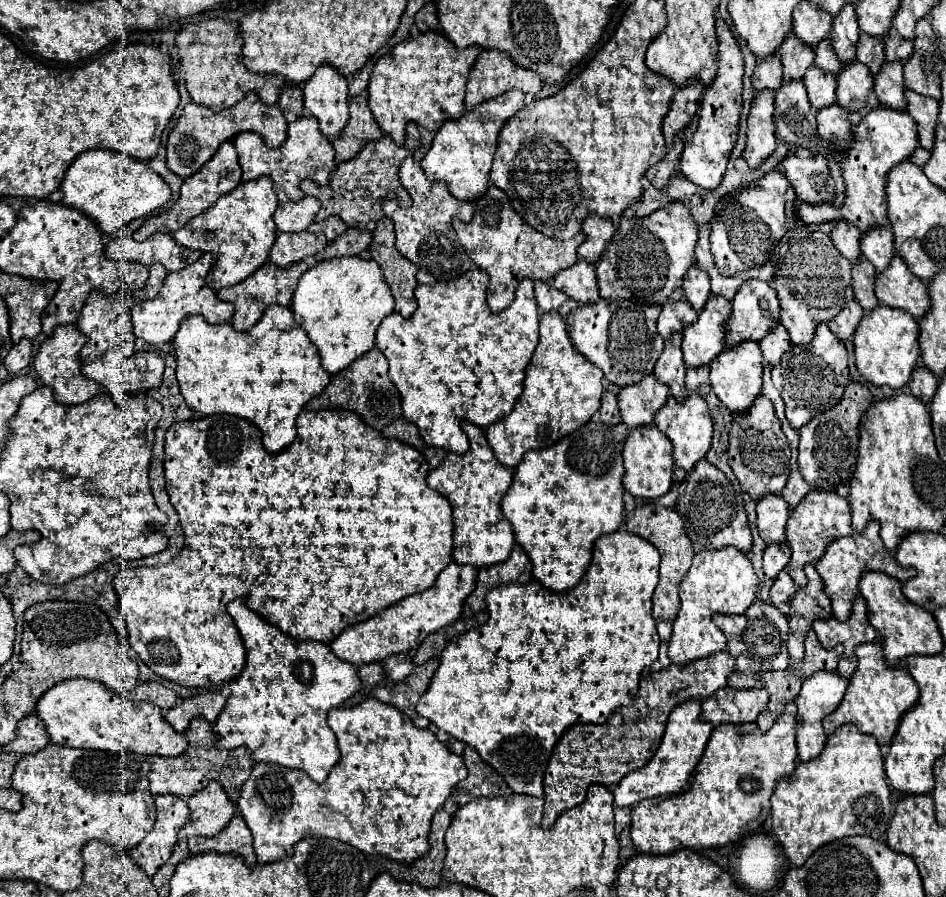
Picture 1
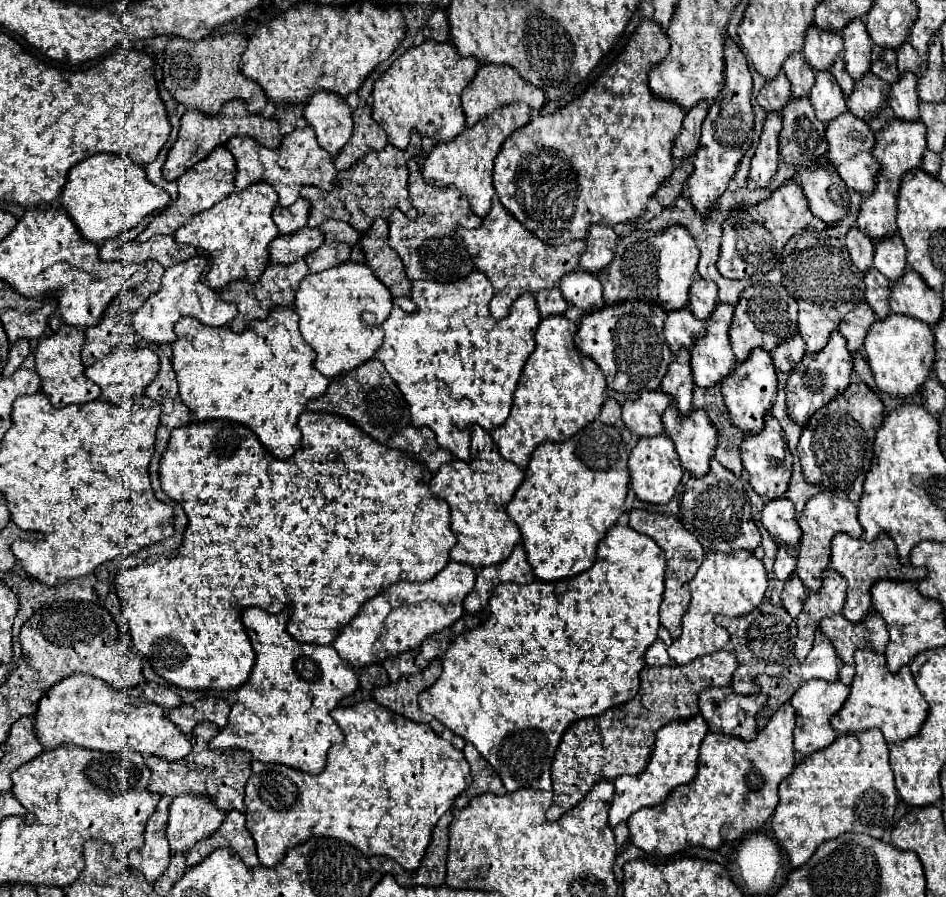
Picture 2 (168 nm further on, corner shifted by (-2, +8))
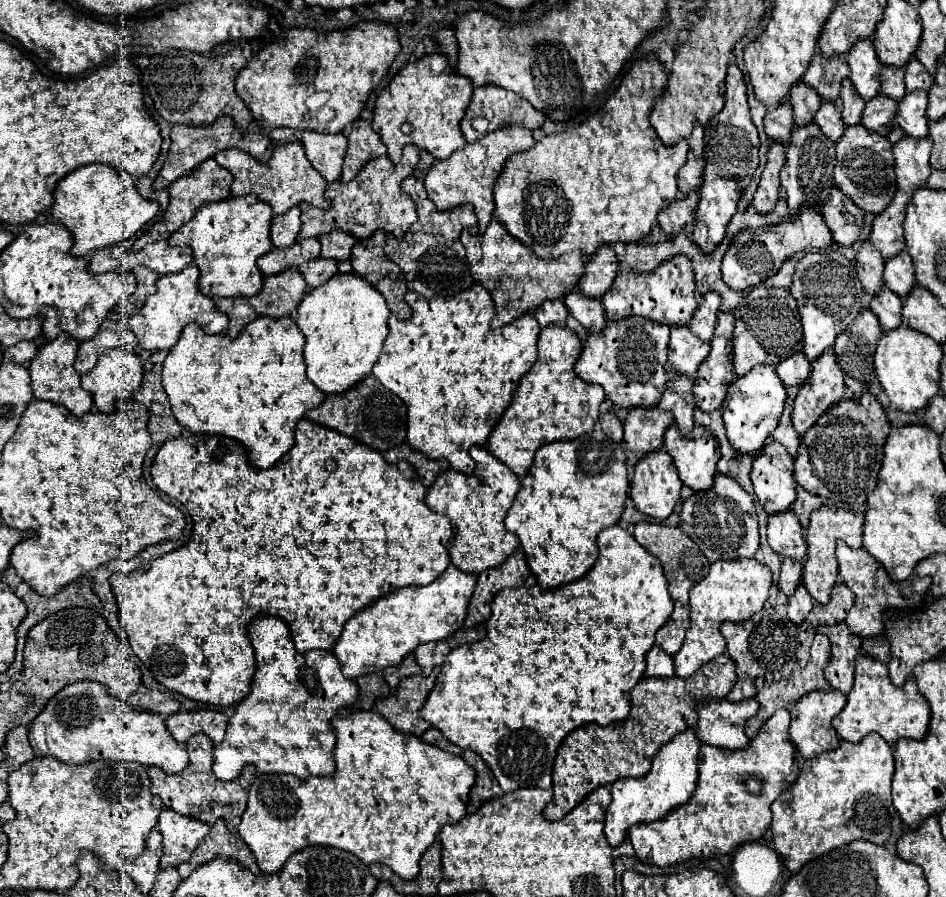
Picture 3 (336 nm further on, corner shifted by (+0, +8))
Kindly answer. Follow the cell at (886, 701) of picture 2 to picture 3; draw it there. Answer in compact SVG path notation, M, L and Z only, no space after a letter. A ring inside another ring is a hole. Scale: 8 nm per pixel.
M868 655L856 657L856 673L854 687L848 693L846 707L832 719L832 727L836 733L852 743L860 743L866 735L878 733L888 743L896 743L902 737L924 739L930 725L930 707L926 699L920 695L916 681L908 679L904 687L892 685L888 677L888 667Z

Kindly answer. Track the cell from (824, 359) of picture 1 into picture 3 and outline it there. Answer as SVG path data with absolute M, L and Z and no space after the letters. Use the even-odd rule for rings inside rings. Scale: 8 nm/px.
M828 349L820 355L820 359L812 363L812 373L806 383L800 385L800 393L794 401L792 423L798 435L802 437L816 423L816 419L832 405L842 401L844 395L846 387L842 371L836 365L832 349Z

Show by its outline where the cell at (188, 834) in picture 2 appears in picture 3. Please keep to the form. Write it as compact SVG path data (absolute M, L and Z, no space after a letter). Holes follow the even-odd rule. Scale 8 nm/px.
M164 807L160 813L158 831L164 837L160 867L178 867L180 863L190 859L192 851L208 835L210 827Z

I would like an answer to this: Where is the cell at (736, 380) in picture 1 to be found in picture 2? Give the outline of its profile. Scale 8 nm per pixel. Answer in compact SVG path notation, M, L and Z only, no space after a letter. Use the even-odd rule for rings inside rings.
M756 347L746 361L734 365L734 371L726 379L722 379L720 387L722 387L724 403L730 411L732 423L738 425L744 433L758 433L764 425L764 415L772 409L772 403L776 397L776 371L774 371L770 353Z

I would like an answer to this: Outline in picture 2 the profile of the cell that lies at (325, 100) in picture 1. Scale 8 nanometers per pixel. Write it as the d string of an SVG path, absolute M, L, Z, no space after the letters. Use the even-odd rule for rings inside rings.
M316 91L304 107L304 117L314 127L318 143L330 155L338 155L352 135L350 105L334 91Z

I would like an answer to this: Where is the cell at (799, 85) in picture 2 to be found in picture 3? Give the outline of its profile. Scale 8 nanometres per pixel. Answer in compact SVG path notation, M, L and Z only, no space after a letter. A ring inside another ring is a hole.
M798 83L790 93L794 123L798 127L812 123L816 111L820 109L820 103L822 103L822 99L820 99L820 95L816 95L816 91L812 91L806 83Z

